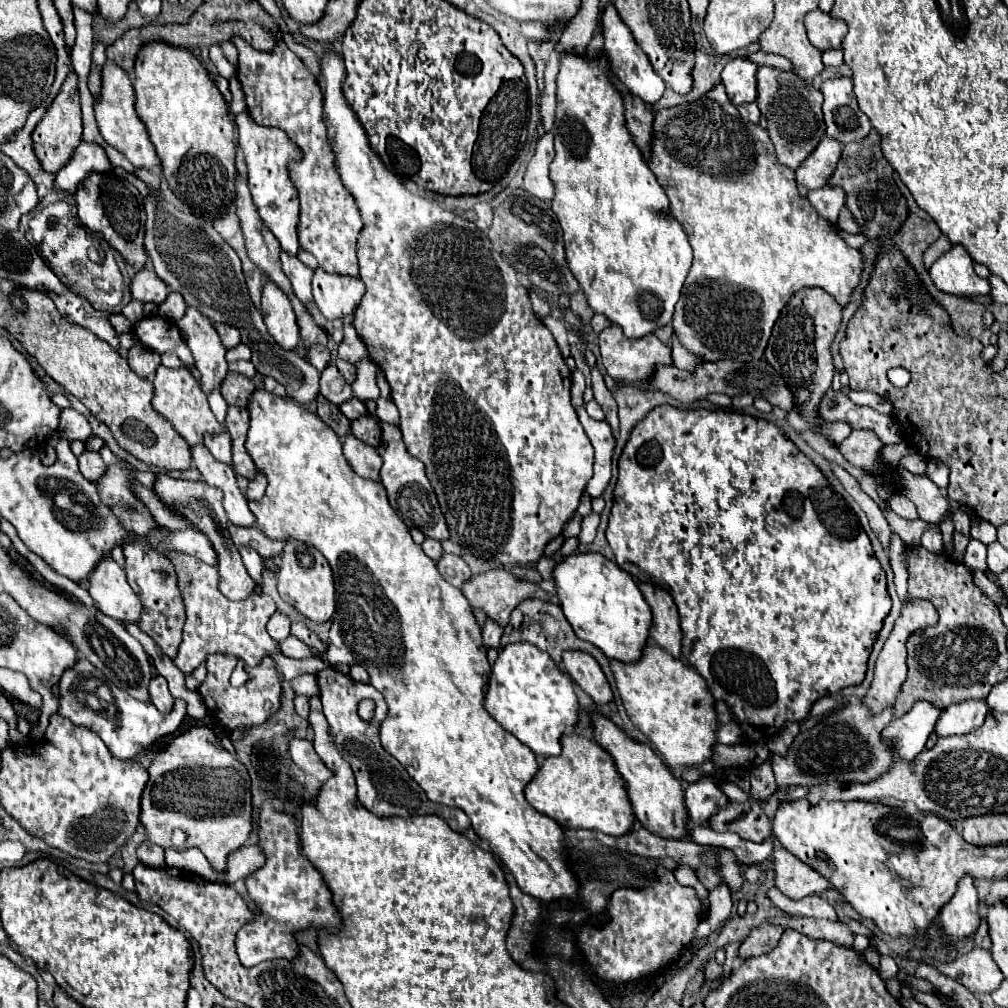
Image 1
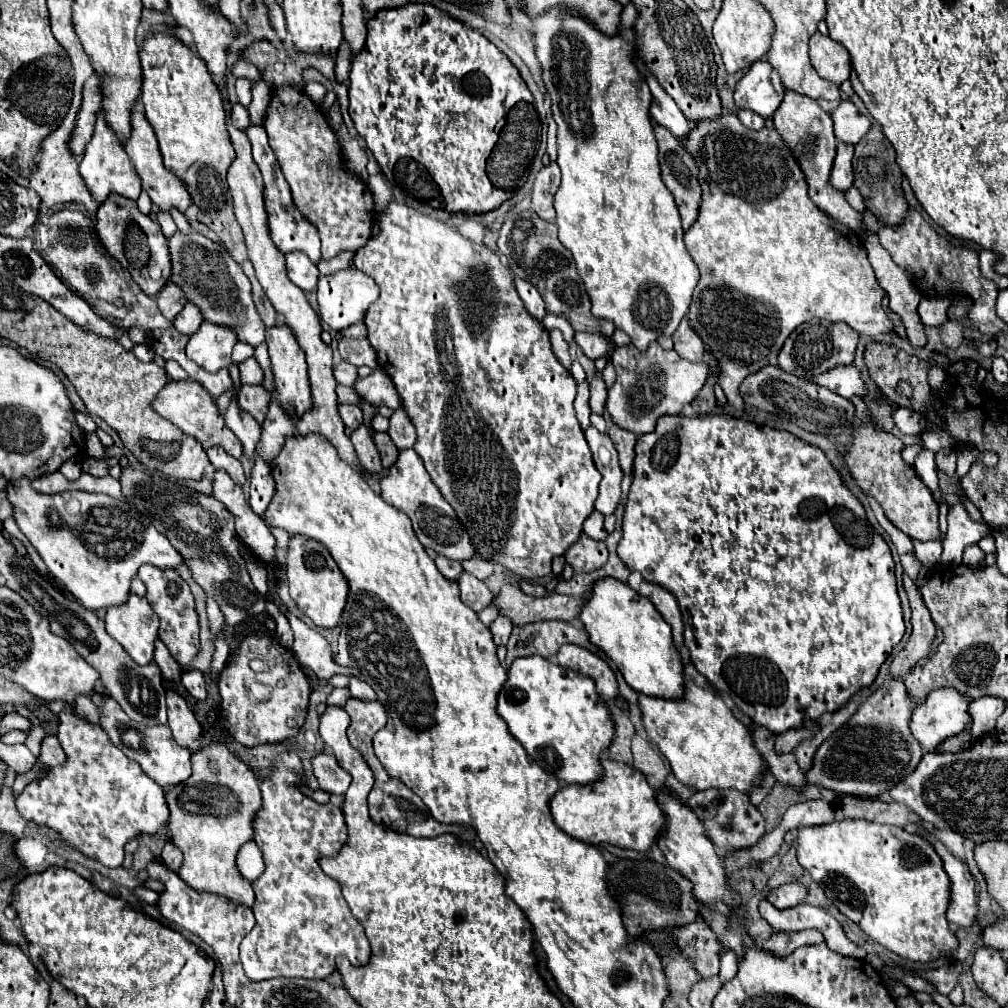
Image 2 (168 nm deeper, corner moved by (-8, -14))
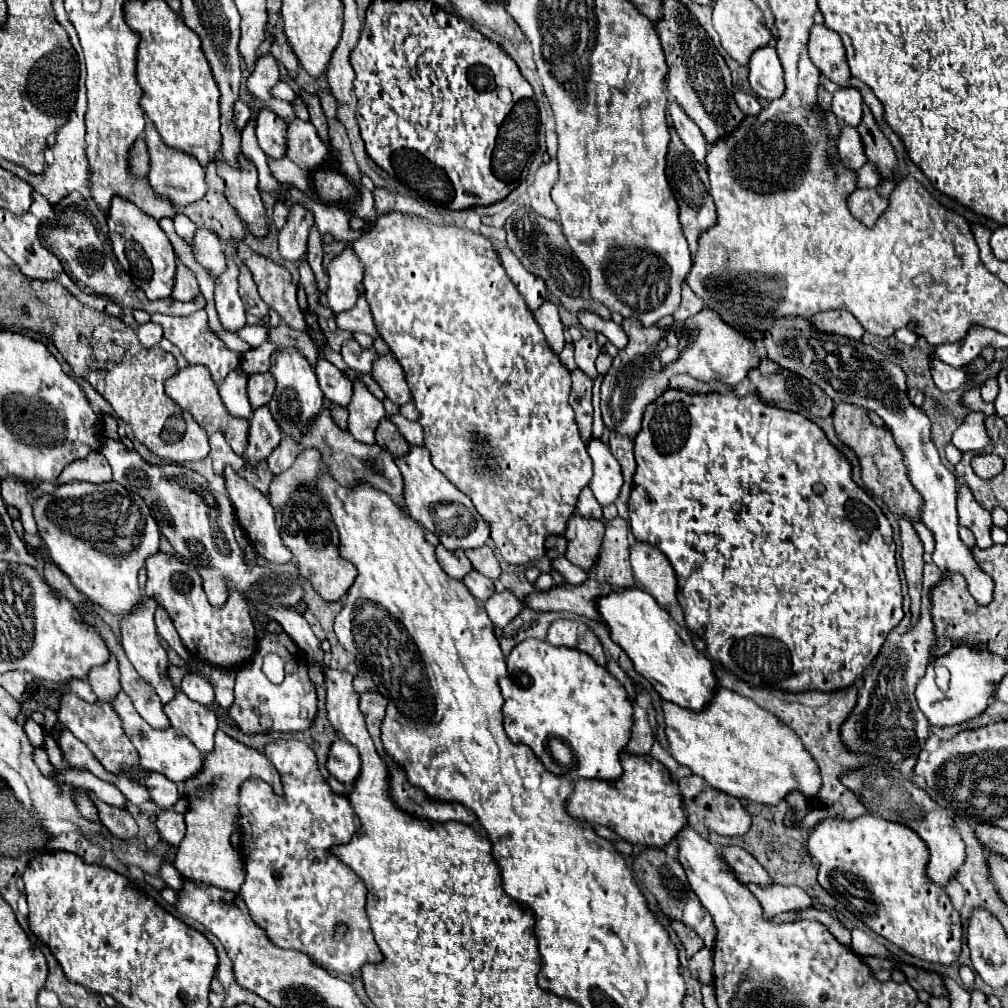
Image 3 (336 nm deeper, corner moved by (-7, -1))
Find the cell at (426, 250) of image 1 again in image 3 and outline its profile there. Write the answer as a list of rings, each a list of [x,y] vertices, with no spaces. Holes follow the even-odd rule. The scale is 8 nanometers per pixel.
[[[389,211],[377,217],[377,223],[369,233],[353,241],[353,249],[357,257],[365,263],[365,297],[371,307],[375,327],[381,335],[381,339],[389,345],[391,353],[395,359],[401,363],[405,371],[407,385],[413,395],[413,403],[417,411],[421,413],[419,425],[423,427],[425,433],[425,447],[431,453],[433,465],[459,489],[463,491],[483,517],[483,521],[491,529],[491,539],[495,547],[499,549],[501,557],[507,563],[533,563],[545,555],[545,539],[551,535],[565,535],[565,527],[569,517],[575,511],[579,493],[591,483],[593,477],[593,461],[587,453],[587,445],[583,443],[575,413],[569,405],[569,393],[571,393],[571,373],[567,367],[559,361],[559,357],[553,353],[553,349],[547,345],[545,335],[541,333],[541,327],[537,325],[533,313],[529,311],[525,299],[513,285],[513,281],[507,277],[493,245],[491,239],[473,233],[465,227],[457,225],[435,225],[423,217],[417,215],[407,215],[399,211]]]

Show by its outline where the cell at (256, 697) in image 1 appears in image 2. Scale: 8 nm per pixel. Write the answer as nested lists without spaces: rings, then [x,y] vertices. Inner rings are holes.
[[[248,636],[244,638],[240,650],[230,656],[230,666],[224,668],[220,682],[222,696],[222,722],[236,742],[242,746],[276,744],[294,738],[302,728],[310,702],[310,682],[302,672],[292,650],[284,648],[272,636]],[[252,660],[260,660],[270,672],[254,672],[250,668]],[[248,690],[252,695],[248,695]],[[255,699],[255,702],[254,702]],[[246,702],[246,718],[242,718],[242,704]]]

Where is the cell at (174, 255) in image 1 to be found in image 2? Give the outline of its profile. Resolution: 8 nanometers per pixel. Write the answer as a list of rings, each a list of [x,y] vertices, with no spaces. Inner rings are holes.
[[[174,234],[168,240],[168,248],[172,256],[170,280],[184,290],[186,298],[202,310],[208,322],[236,328],[240,342],[248,342],[252,346],[258,346],[260,342],[264,342],[266,328],[254,308],[254,302],[250,296],[250,282],[224,246],[200,234],[192,234],[192,236]]]

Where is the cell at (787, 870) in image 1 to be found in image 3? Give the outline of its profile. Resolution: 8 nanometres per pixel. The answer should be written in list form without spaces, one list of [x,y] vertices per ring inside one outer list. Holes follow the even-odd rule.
[[[729,845],[723,849],[723,859],[733,867],[737,879],[743,885],[749,885],[749,883],[755,883],[761,887],[773,885],[773,879],[769,877],[769,873],[757,863],[757,859],[753,855],[745,853],[745,849]]]

